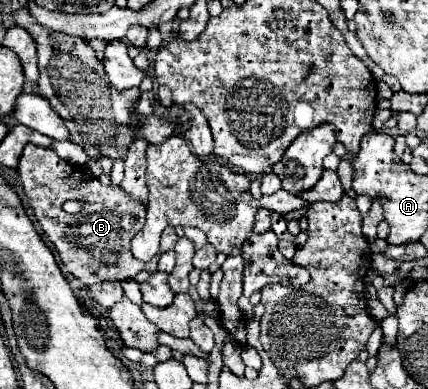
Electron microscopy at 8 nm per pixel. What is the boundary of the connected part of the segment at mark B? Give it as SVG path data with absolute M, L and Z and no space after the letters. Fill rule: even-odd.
M27 143L17 167L23 191L29 205L41 223L45 235L55 245L67 271L85 285L101 281L127 281L139 271L157 271L159 257L139 261L133 257L129 243L145 223L145 207L139 199L127 195L121 185L103 185L91 177L85 167L61 159L53 149L43 149ZM75 199L83 205L81 213L69 215L63 211L63 201Z

